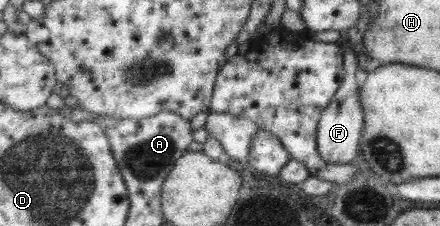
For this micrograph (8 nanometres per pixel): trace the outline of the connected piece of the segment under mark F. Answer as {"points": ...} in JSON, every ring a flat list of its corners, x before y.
{"points":[[340,41,343,53,343,78,334,92,330,103,321,111,315,135,318,157,326,163,350,164,359,148,359,139,363,126,363,113,358,103,357,91,361,82,354,52,348,47,348,41]]}

